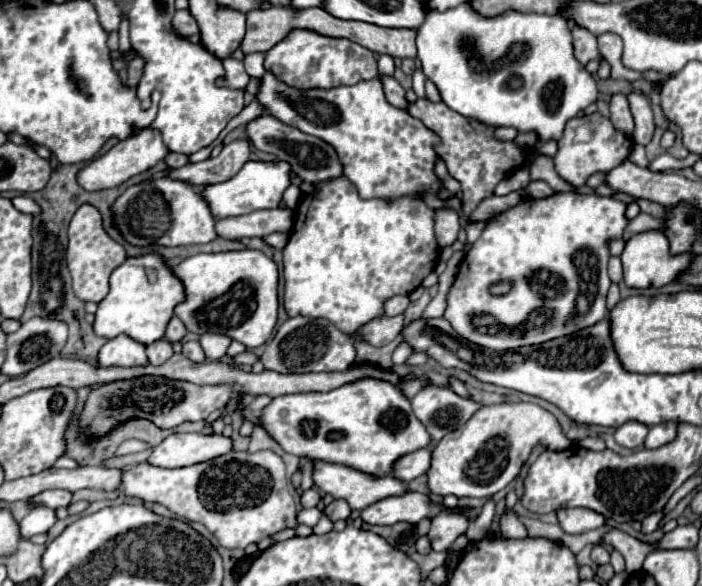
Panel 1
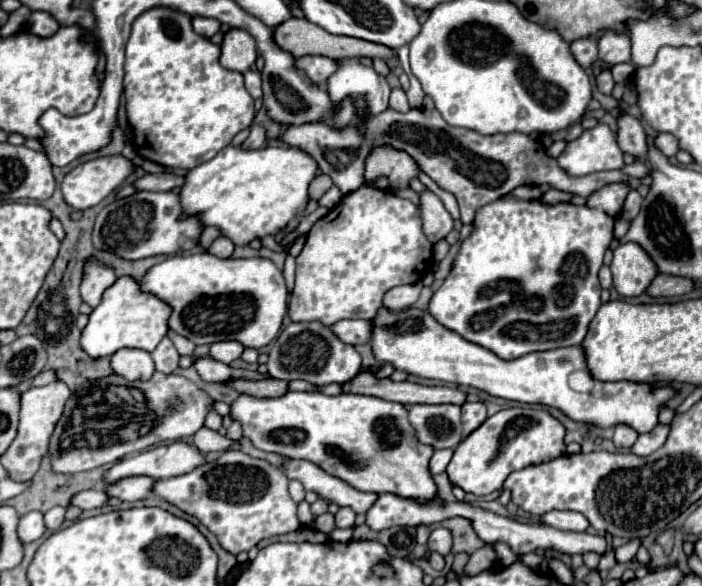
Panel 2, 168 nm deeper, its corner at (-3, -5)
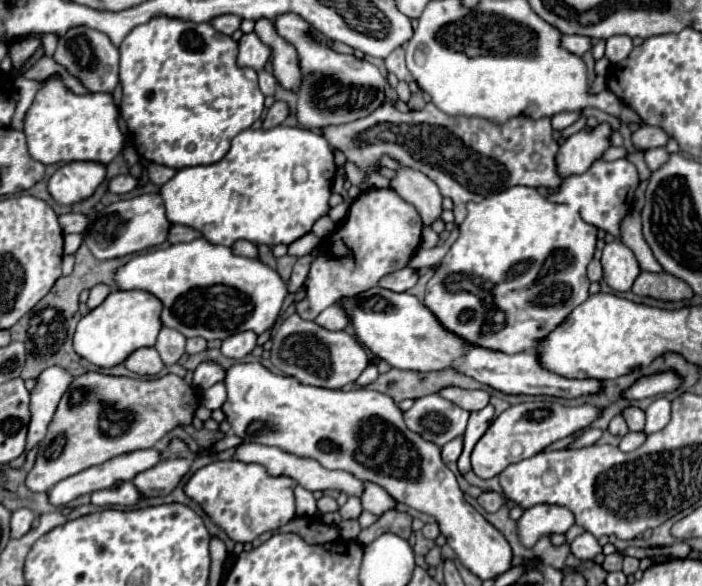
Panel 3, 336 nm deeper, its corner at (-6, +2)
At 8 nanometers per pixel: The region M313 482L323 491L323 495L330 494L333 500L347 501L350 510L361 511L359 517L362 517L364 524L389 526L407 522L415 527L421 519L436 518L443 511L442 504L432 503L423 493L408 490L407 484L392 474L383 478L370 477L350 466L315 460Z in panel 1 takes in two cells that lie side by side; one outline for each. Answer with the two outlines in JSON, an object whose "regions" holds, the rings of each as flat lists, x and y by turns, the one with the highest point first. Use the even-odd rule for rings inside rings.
{"regions":[[[315,460,313,482,323,491,323,495,330,494,333,500,347,501,350,510,356,509,356,511,361,512,369,505,373,505,373,503,386,497,404,495,408,489,407,484,393,477,392,474,383,476,383,478,370,477,369,474,363,474,360,470,353,470,350,466,341,466,341,464,319,460]],[[406,490,404,495,386,497,360,512,364,524,389,526,407,522,415,527,421,519,436,518,443,511,423,493]]]}

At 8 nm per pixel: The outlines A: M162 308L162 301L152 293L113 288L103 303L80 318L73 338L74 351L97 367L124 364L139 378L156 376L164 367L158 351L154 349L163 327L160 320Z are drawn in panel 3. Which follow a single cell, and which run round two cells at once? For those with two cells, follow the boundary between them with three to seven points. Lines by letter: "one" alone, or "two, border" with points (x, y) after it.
A: two, border (153, 346), (140, 346), (136, 348), (123, 363)

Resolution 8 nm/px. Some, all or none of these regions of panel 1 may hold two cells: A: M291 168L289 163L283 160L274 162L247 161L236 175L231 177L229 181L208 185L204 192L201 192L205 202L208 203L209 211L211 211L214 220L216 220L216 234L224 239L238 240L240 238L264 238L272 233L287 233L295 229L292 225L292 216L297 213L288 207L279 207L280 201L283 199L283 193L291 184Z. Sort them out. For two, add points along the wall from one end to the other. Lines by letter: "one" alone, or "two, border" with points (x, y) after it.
A: two, border (278, 207), (252, 210), (246, 214), (216, 220)

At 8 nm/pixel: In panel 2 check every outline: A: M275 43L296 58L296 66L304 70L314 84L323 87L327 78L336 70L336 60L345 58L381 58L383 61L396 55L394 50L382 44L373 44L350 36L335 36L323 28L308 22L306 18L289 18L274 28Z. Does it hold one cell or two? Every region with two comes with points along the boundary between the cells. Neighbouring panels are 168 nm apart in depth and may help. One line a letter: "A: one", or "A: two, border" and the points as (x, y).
A: two, border (296, 59), (303, 55), (323, 55), (335, 61)

